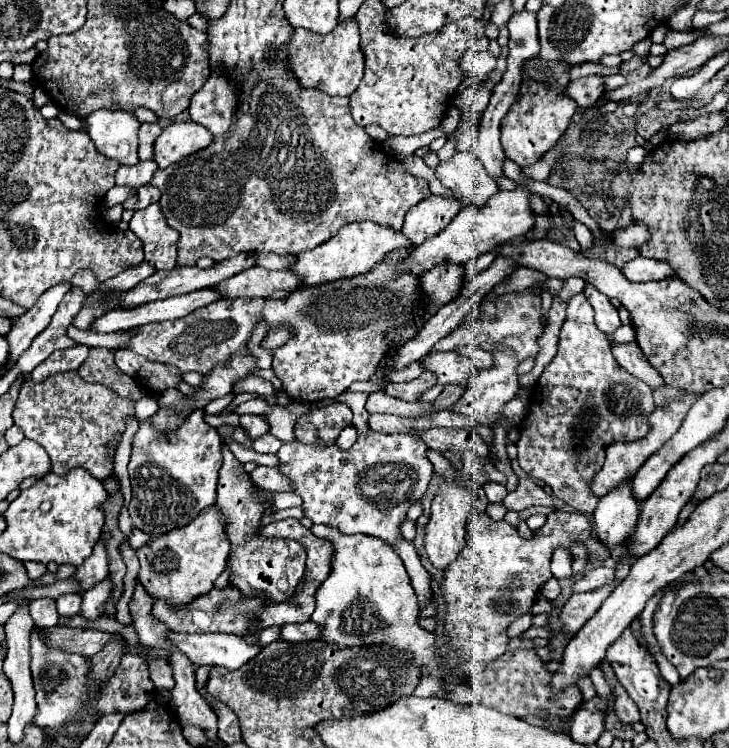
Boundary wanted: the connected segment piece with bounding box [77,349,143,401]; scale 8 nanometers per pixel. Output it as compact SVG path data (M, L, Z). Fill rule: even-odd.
M91 349L91 355L83 361L83 365L77 369L77 373L87 383L101 383L109 389L113 389L117 395L139 401L143 397L143 389L135 379L125 375L113 361L111 349Z

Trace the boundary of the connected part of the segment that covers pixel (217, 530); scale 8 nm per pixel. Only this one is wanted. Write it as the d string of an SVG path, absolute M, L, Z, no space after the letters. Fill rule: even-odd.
M213 505L189 525L173 529L143 545L137 551L141 563L137 581L145 587L149 597L163 599L175 607L185 607L193 599L207 595L213 589L213 581L227 567L229 549L231 547L225 535L225 519L219 513L217 505Z

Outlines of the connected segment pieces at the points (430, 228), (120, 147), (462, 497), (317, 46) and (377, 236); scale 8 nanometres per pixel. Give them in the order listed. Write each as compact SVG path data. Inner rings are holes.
M431 195L407 211L401 231L413 241L413 245L419 245L425 239L441 233L459 213L459 209L461 203L457 199Z
M99 109L87 117L87 133L97 151L121 165L139 163L137 131L141 123L133 113Z
M447 479L435 499L433 499L433 505L431 505L431 519L425 527L425 551L427 551L427 557L429 561L441 569L441 571L447 571L447 567L457 559L459 551L463 549L463 543L465 543L465 523L467 523L467 515L471 513L471 507L473 507L473 493L467 491L463 485L455 485L451 483L451 479Z
M355 19L339 23L329 35L317 35L307 29L295 29L287 51L291 71L303 87L315 87L329 95L351 95L363 79L365 59L359 49L359 29Z
M373 221L351 223L351 225L341 227L335 237L321 243L313 251L303 251L301 255L297 255L291 271L297 273L305 281L305 285L333 283L333 281L339 281L339 279L351 279L355 275L363 275L373 265L383 261L391 251L407 249L407 247L411 247L411 241L401 231L395 231L393 227L379 225L379 223L373 223Z

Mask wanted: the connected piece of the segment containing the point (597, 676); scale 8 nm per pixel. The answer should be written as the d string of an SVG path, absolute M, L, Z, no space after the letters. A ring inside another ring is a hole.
M597 667L591 671L589 677L595 687L596 694L607 698L607 706L608 710L610 710L613 705L611 700L611 689L605 680L603 672Z

